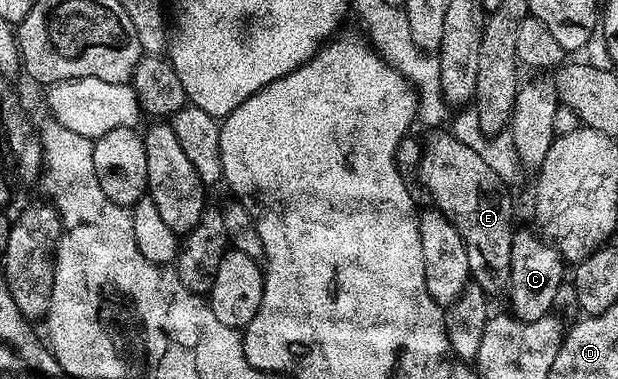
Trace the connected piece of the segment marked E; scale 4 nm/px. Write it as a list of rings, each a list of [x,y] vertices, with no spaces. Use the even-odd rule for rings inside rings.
[[[434,129],[429,134],[430,136],[424,139],[418,175],[422,179],[422,184],[428,189],[430,203],[441,215],[448,217],[452,225],[456,225],[456,233],[460,233],[464,241],[464,249],[468,249],[471,280],[478,283],[480,289],[484,289],[487,297],[495,297],[494,295],[500,294],[501,291],[503,294],[510,286],[512,237],[516,230],[514,203],[506,192],[507,184],[492,171],[491,166],[480,157],[479,153],[476,153],[475,149],[455,139],[449,130]]]

